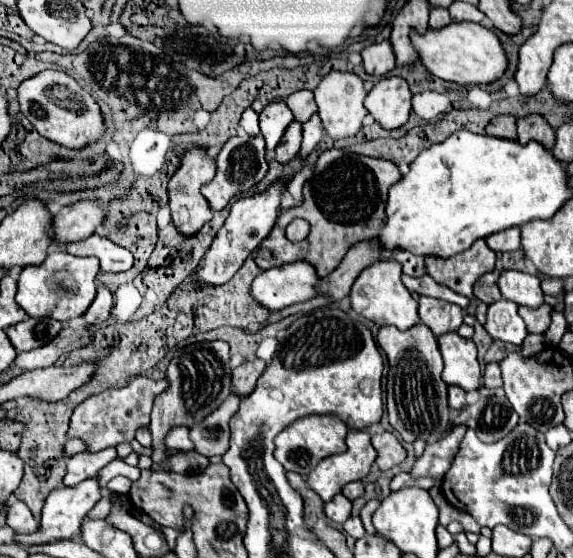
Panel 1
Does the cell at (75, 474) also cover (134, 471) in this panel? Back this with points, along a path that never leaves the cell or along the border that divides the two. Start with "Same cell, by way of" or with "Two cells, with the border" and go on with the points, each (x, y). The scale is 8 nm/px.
Two cells, with the border (97, 478), (98, 473), (105, 466), (109, 465), (111, 461), (117, 459), (118, 457)

